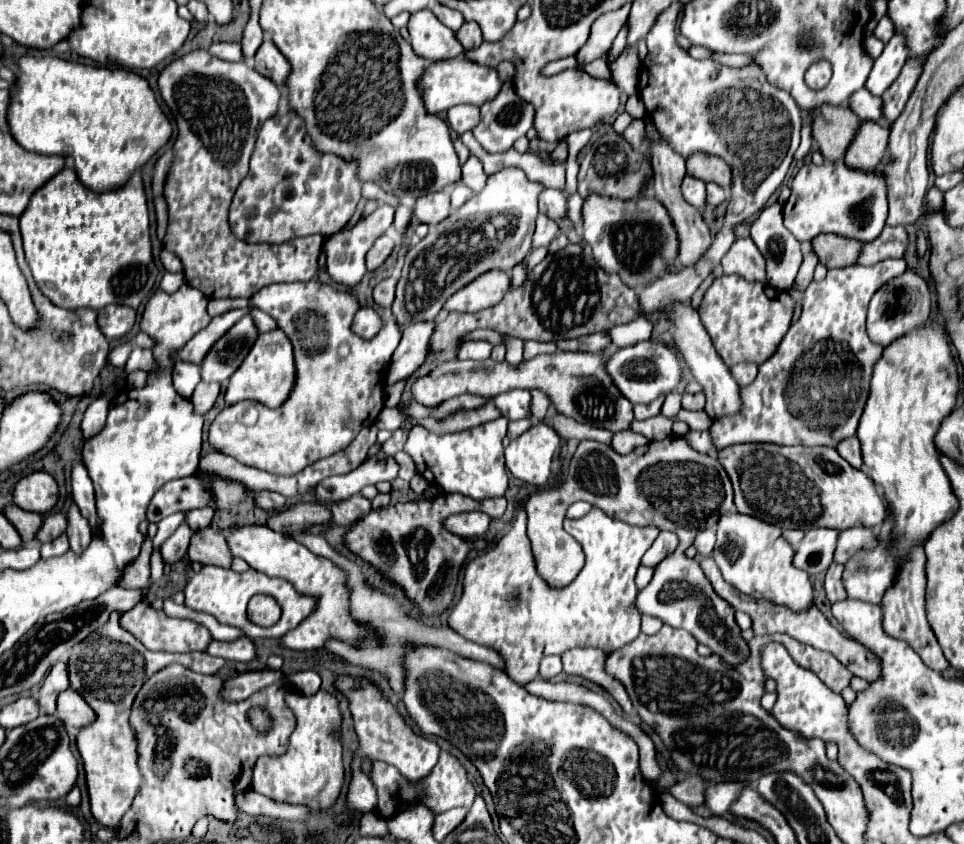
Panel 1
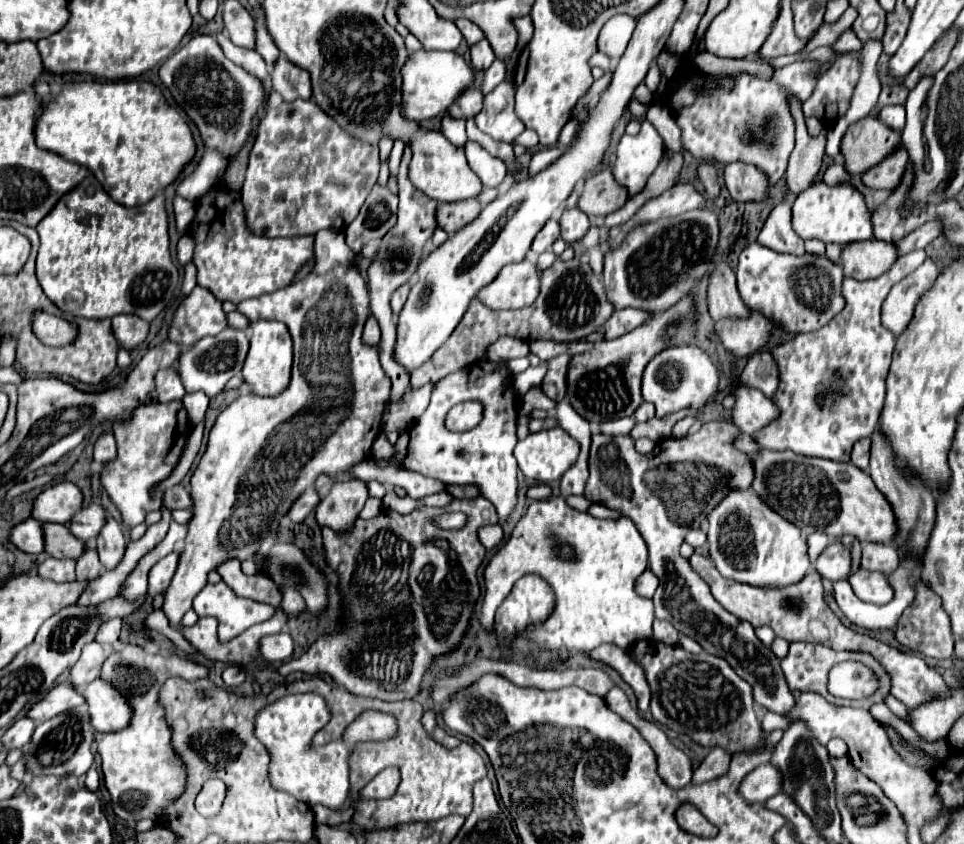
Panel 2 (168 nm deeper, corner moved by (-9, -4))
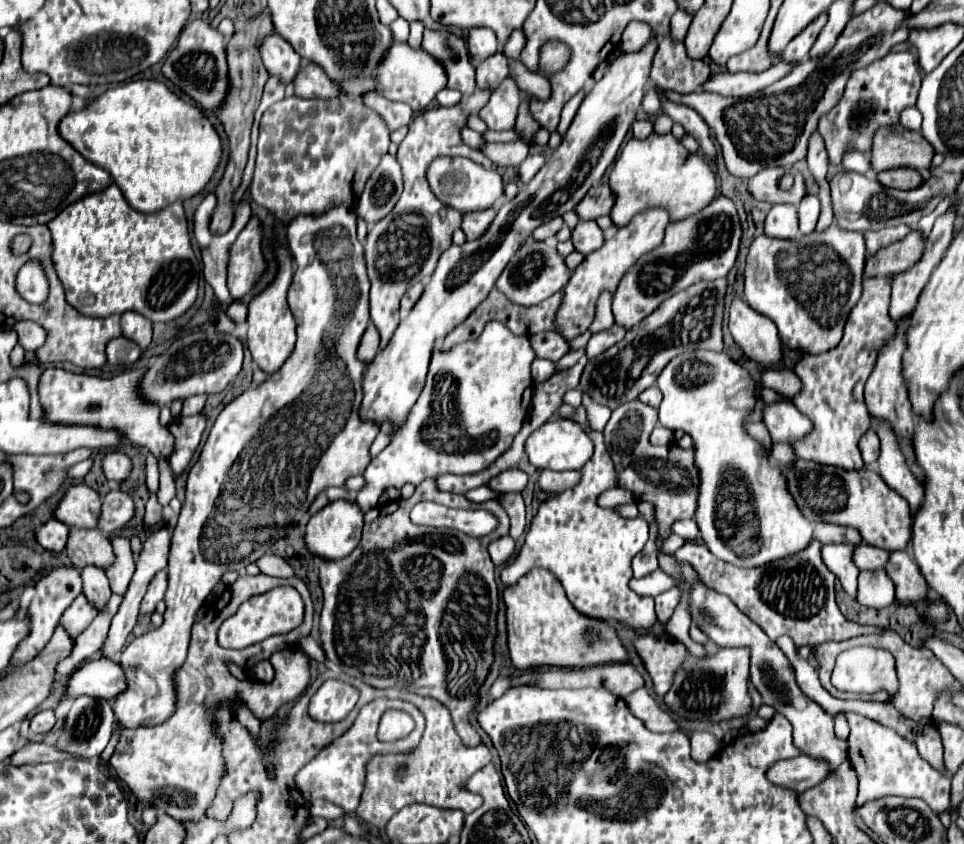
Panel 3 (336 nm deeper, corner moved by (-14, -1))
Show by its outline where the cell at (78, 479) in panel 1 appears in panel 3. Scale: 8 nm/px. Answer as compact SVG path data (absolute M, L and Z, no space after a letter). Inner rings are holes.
M114 536L110 538L112 548L114 548L114 562L106 566L106 576L110 580L110 588L116 594L124 594L130 578L134 574L134 554L130 548L130 540L124 536Z

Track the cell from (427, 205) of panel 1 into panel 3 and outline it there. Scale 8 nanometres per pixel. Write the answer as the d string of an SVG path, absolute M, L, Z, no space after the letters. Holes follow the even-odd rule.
M494 208L472 212L472 214L462 214L462 226L460 228L464 230L466 240L478 238L478 234L482 234L482 230L486 230L486 226L490 226L494 214L496 214Z

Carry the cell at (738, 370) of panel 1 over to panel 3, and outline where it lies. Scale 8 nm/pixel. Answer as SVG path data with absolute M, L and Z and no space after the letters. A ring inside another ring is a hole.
M768 368L760 376L760 384L764 388L772 388L776 394L792 398L800 390L798 376L790 368Z

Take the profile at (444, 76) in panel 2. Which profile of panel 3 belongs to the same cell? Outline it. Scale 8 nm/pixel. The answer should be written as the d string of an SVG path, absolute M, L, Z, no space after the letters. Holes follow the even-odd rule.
M394 44L390 48L390 54L386 56L388 56L386 62L382 62L382 66L378 66L376 70L376 84L382 86L384 96L388 100L404 102L414 112L420 112L432 104L432 100L440 90L446 88L446 82L448 82L446 70L432 54L424 50L414 50L408 44Z

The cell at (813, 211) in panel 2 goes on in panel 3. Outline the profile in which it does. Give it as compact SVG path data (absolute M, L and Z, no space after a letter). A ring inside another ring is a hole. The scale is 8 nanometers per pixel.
M804 196L798 204L798 218L800 218L800 232L810 234L816 228L820 216L820 200L816 196Z

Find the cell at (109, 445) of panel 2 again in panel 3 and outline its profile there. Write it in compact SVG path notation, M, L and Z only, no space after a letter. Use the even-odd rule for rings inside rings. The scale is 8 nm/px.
M110 452L102 460L104 474L110 482L122 482L130 474L130 458L122 452Z

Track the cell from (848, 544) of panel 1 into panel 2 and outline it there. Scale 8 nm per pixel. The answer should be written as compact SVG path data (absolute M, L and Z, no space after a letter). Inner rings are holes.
M867 543L863 547L861 567L867 571L879 571L891 575L897 567L897 547L895 545L881 545L881 543Z

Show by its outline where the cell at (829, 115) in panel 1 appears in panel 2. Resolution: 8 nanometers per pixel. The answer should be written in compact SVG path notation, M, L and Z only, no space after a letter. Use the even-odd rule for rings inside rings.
M865 117L853 125L849 125L841 153L845 157L845 169L853 177L861 177L865 169L881 163L889 153L893 153L901 145L901 137L883 125L879 119Z

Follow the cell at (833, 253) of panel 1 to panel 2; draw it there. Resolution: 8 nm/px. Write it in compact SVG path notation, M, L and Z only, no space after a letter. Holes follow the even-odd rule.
M867 239L867 241L849 243L845 247L841 265L847 277L865 281L865 279L877 279L881 273L891 269L897 257L899 257L897 247L893 243Z

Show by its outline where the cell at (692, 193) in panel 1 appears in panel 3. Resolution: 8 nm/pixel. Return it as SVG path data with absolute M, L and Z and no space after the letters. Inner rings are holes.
M648 208L640 214L636 214L630 220L630 224L616 226L614 230L610 230L604 238L602 248L594 250L592 254L586 254L582 264L572 272L570 282L564 288L564 304L560 306L558 316L556 316L556 330L562 332L568 340L572 340L574 336L588 330L590 322L594 320L594 304L596 304L598 294L602 290L614 292L622 274L626 270L630 270L630 266L636 262L636 258L650 252L654 246L658 246L662 242L668 220L670 220L670 212L666 208Z

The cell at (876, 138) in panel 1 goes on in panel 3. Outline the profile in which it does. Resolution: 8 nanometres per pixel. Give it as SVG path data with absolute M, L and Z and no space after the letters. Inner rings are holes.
M894 168L876 174L878 182L886 188L896 188L896 190L910 190L914 186L922 184L922 176L914 168Z

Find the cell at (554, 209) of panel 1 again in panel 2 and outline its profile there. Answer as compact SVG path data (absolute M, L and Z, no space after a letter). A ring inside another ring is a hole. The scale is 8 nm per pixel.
M579 209L565 211L561 217L561 237L569 245L579 243L585 237L589 227L591 227L591 219Z

